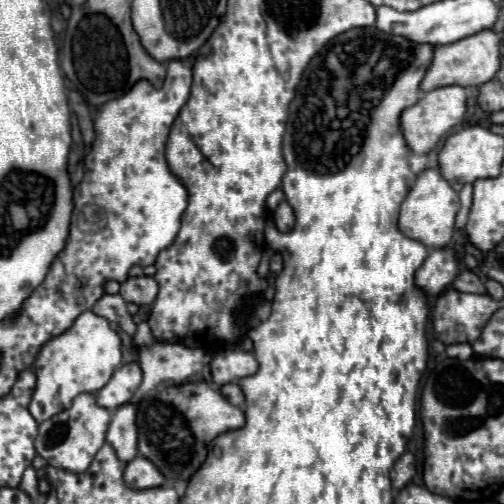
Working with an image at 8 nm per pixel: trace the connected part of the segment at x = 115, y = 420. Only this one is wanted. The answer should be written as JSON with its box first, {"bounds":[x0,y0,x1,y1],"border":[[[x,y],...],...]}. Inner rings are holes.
{"bounds":[106,403,138,463],"border":[[[124,403],[110,417],[110,425],[106,431],[106,443],[112,445],[120,461],[128,463],[138,455],[136,437],[138,437],[136,403]]]}

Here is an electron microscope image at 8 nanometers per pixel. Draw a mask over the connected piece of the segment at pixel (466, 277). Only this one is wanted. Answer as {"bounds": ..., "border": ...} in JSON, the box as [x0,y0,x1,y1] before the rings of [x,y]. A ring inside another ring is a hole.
{"bounds":[452,271,486,293],"border":[[[462,271],[454,281],[452,281],[452,287],[458,289],[458,291],[464,291],[464,293],[486,293],[480,277],[474,273],[474,271]]]}

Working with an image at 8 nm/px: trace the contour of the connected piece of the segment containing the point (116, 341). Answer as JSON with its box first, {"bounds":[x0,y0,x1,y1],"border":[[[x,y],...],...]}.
{"bounds":[30,311,122,423],"border":[[[84,311],[66,333],[50,339],[40,349],[40,355],[34,363],[36,389],[30,401],[32,417],[42,423],[66,409],[78,393],[100,391],[110,381],[114,369],[120,365],[120,359],[122,343],[118,333],[104,317],[98,317],[92,311]]]}

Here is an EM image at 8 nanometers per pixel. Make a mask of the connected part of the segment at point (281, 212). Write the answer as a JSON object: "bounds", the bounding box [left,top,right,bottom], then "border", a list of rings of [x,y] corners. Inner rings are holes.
{"bounds":[274,201,294,233],"border":[[[282,201],[278,205],[278,209],[274,211],[274,223],[276,223],[278,231],[282,231],[282,233],[286,233],[294,227],[294,213],[292,213],[292,207],[286,201]]]}

